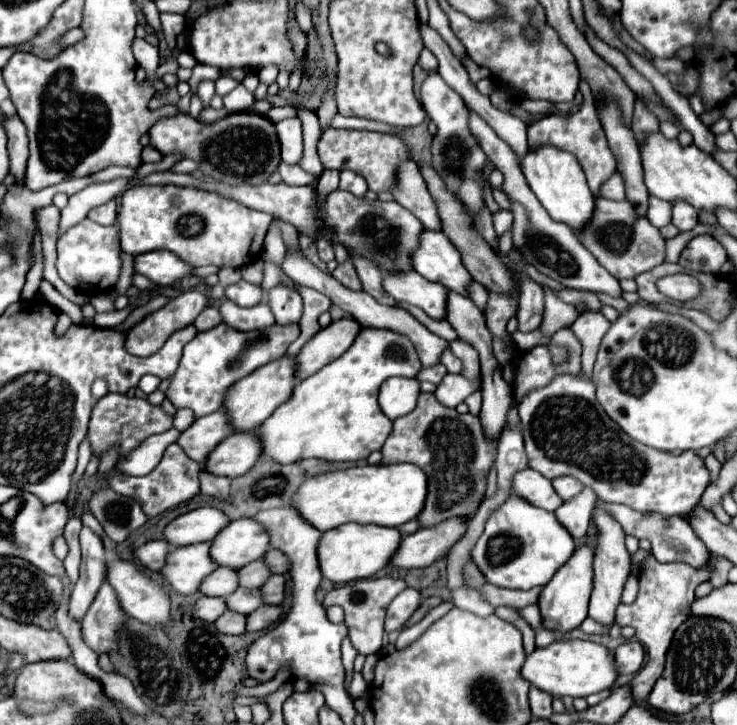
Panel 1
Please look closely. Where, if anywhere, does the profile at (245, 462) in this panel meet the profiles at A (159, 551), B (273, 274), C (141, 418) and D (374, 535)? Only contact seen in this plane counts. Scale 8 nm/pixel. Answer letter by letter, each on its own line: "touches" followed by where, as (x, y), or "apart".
A: apart
B: apart
C: apart
D: apart

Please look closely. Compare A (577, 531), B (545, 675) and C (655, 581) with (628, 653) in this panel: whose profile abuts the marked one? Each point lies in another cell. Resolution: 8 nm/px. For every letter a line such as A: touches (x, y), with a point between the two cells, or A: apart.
A: apart
B: touches (615, 663)
C: touches (646, 655)

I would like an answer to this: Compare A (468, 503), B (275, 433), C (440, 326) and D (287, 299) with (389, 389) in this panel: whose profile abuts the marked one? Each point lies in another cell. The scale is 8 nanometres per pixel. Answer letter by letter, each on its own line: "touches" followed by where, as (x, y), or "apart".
A: touches (409, 411)
B: touches (379, 389)
C: apart
D: apart

